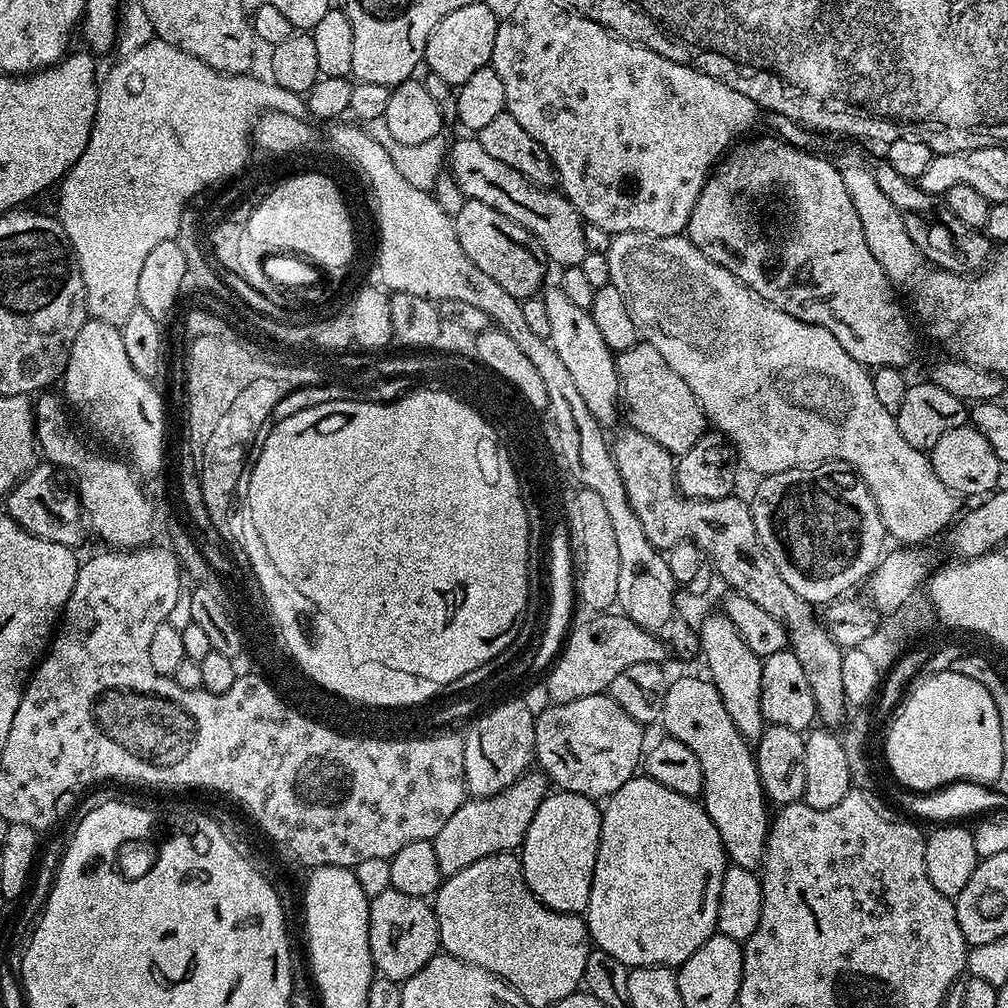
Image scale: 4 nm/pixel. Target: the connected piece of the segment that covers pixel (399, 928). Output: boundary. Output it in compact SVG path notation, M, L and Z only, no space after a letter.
M393 888L371 897L368 905L368 937L373 969L388 980L403 982L408 980L430 958L441 951L440 931L436 909L428 900L410 898Z

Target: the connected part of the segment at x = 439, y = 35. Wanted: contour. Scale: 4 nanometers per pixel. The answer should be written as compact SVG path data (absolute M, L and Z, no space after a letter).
M473 2L470 6L458 6L454 14L446 14L446 18L434 26L434 34L430 34L426 42L423 63L427 71L438 74L438 78L453 86L464 84L466 78L474 74L474 70L482 70L491 65L494 38L499 25L498 15L488 4Z

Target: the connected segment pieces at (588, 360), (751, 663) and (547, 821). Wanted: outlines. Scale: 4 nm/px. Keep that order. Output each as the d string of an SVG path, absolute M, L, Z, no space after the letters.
M558 286L550 288L542 296L546 315L550 318L547 341L554 350L558 350L558 358L562 358L566 370L574 377L578 394L582 394L590 414L594 414L594 418L602 426L609 426L608 424L615 422L616 408L618 412L622 404L616 356L606 346L606 342L602 342L602 334L598 334L598 326L594 326L591 311L574 306L574 302L570 302L570 298L566 298L566 294Z
M720 614L708 616L701 622L698 648L699 644L700 652L704 655L704 664L708 667L708 672L706 671L707 679L712 681L712 684L718 690L718 694L722 694L722 706L726 706L726 714L730 714L731 721L738 728L738 734L742 734L742 738L749 742L759 740L766 727L764 715L762 714L763 659L758 654L754 654L754 650L750 650L750 646L746 646L746 642L742 642L742 636L734 630L734 626L730 621Z
M553 791L545 796L518 849L524 881L537 900L555 912L584 914L590 902L594 862L598 858L600 813L597 801L573 792Z

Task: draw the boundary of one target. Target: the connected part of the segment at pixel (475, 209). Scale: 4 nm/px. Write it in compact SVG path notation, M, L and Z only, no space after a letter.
M465 199L463 203L454 212L454 223L458 242L462 250L466 250L466 258L470 258L470 262L474 262L482 274L494 278L494 282L498 282L506 294L515 296L517 300L527 300L528 297L537 295L545 287L546 260L536 239L518 222L506 218L506 214L498 214L494 206L486 206L486 202Z

